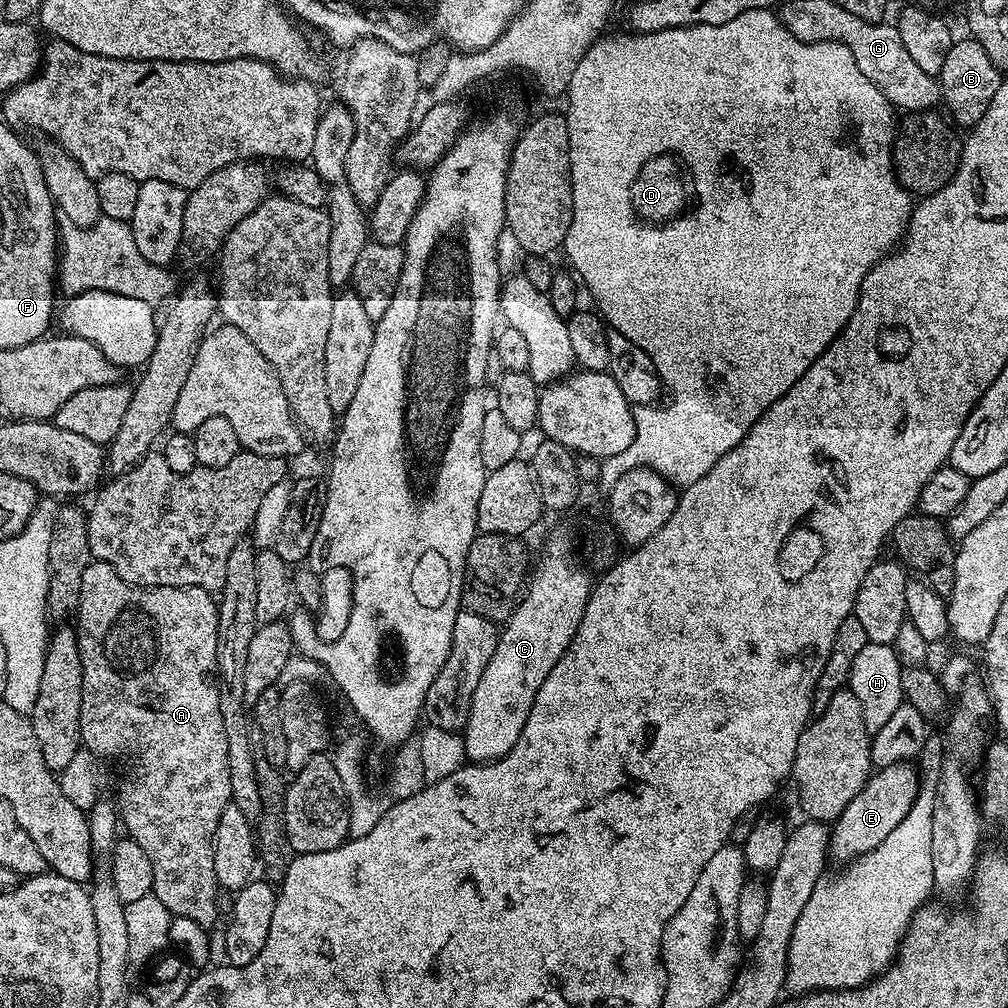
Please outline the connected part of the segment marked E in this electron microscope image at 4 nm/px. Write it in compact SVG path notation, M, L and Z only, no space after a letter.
M905 762L876 768L868 777L862 790L854 794L850 806L846 806L846 810L842 810L840 817L831 825L830 856L833 861L836 859L851 862L857 856L866 855L892 833L894 826L898 826L898 822L906 818L906 814L910 814L910 806L914 806L916 795L922 787L921 777L916 777L912 766L911 763Z

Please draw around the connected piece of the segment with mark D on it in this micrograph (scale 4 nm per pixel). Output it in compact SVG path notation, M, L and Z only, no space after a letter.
M664 148L664 152L652 152L652 156L644 156L640 164L636 164L636 176L632 176L632 184L628 184L628 212L612 212L612 220L616 216L632 216L640 228L672 228L672 224L680 224L680 220L688 220L688 216L696 216L700 212L700 188L696 188L696 172L692 172L692 164L684 160L684 152L676 152L676 148Z

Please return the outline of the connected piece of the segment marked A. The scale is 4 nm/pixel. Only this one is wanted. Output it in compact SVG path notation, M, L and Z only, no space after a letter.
M93 559L91 564L86 566L86 571L82 573L82 590L80 591L80 603L74 613L74 627L76 630L76 641L78 642L78 650L82 654L82 714L80 715L80 743L87 751L91 752L97 758L103 756L129 756L132 759L132 765L124 772L124 781L120 784L120 793L114 796L114 803L118 809L118 820L124 828L127 835L137 844L142 846L142 850L146 850L146 858L150 858L150 866L154 870L154 882L152 883L152 895L156 896L159 902L172 916L181 916L182 918L194 918L194 922L198 922L206 929L213 927L212 923L216 920L216 915L220 912L220 900L216 895L222 892L220 884L216 880L214 874L214 834L218 830L218 818L222 818L222 810L226 810L226 806L230 803L232 795L230 794L230 770L226 766L226 734L222 726L222 710L220 709L220 686L216 675L216 651L218 650L218 614L216 609L217 601L214 599L213 593L208 592L205 588L140 588L137 584L127 584L122 578L118 578L118 574L114 574L114 570L106 562Z

